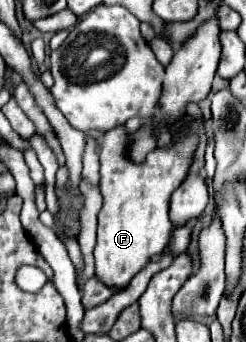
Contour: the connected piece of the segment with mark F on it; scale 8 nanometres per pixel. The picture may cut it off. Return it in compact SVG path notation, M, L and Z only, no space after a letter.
M123 126L105 132L101 140L101 194L103 208L99 212L97 246L95 246L95 278L109 288L125 290L131 278L143 270L151 256L161 254L169 244L173 224L169 220L169 198L185 180L191 156L197 148L197 136L179 136L169 148L149 152L143 164L127 158L129 136Z

